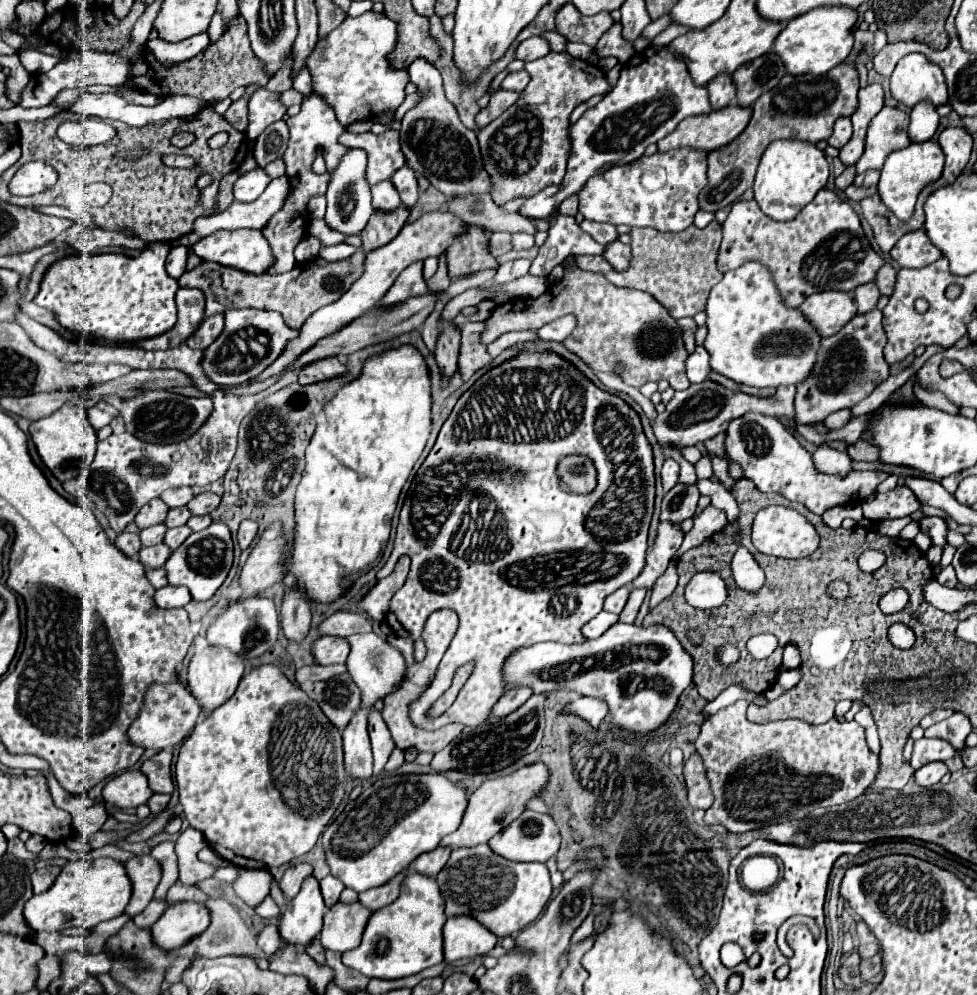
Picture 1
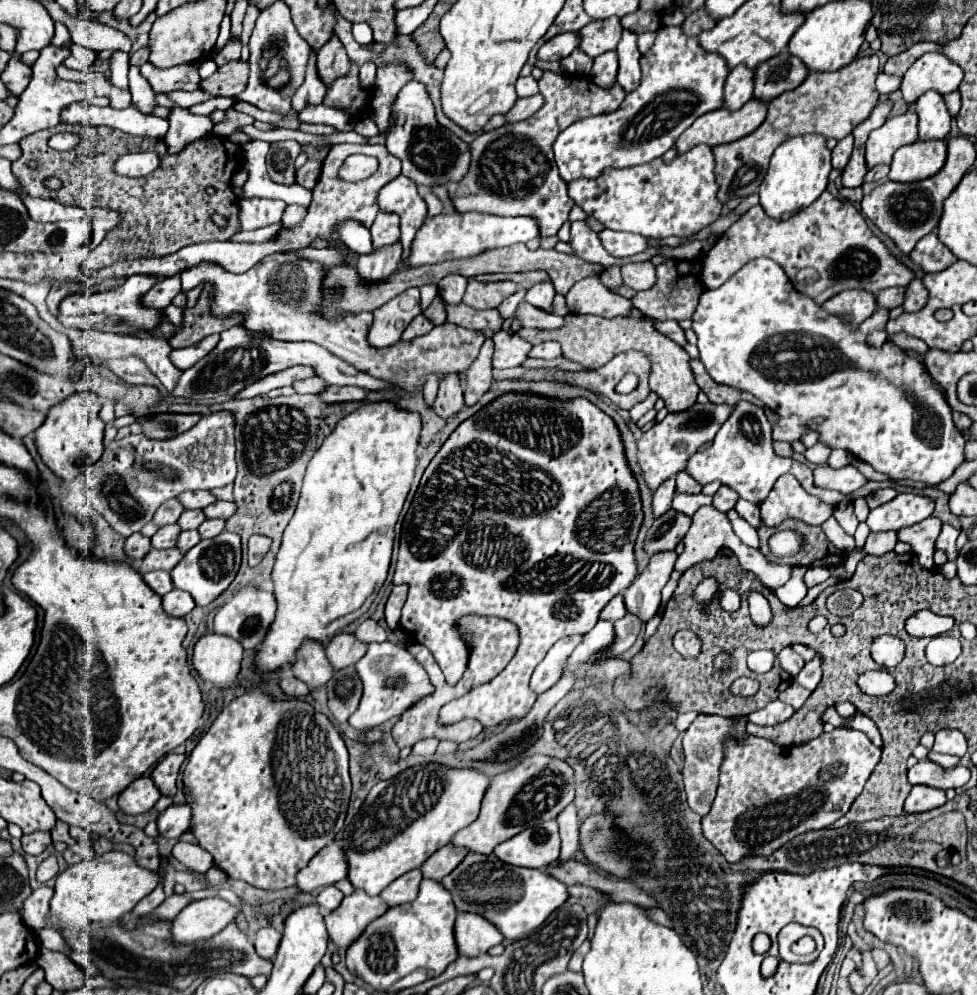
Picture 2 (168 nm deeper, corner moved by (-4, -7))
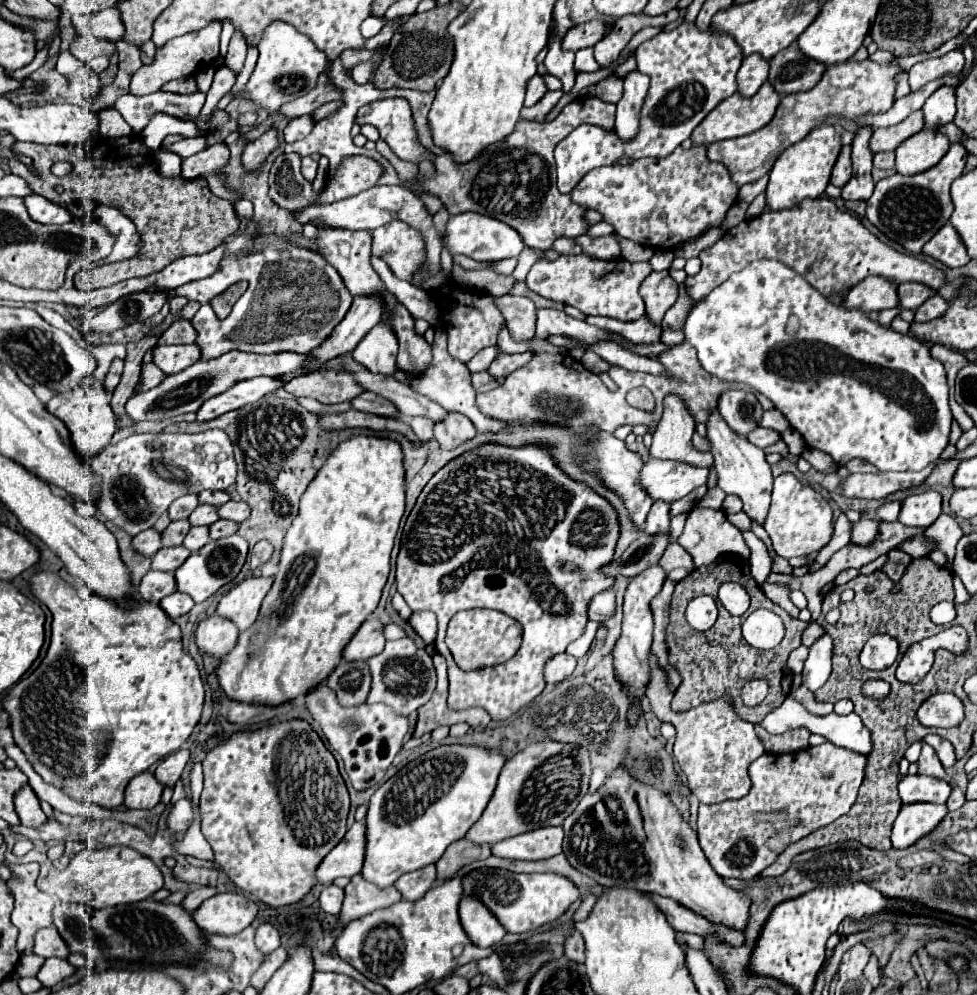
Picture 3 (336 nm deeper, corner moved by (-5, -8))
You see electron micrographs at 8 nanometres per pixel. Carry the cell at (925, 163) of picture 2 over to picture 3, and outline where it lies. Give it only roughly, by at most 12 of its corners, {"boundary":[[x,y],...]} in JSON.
{"boundary":[[920,130],[896,148],[896,170],[918,174],[936,166],[950,142]]}

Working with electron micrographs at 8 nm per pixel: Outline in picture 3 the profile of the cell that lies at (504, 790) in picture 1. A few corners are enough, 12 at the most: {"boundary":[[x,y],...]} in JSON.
{"boundary":[[556,740],[506,760],[466,838],[560,826],[588,792],[590,752]]}

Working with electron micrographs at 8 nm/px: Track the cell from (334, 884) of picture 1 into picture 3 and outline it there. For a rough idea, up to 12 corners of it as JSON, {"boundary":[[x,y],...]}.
{"boundary":[[332,884],[320,894],[320,908],[336,916],[344,890]]}

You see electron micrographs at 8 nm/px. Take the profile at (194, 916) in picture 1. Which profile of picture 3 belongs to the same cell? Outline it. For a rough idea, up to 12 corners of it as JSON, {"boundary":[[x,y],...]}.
{"boundary":[[236,892],[194,912],[206,932],[230,936],[250,926],[258,906]]}

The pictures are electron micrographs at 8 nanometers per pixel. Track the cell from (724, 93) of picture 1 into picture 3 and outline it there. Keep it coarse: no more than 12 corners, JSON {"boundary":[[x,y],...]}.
{"boundary":[[746,56],[738,70],[738,92],[754,96],[766,82],[768,62]]}

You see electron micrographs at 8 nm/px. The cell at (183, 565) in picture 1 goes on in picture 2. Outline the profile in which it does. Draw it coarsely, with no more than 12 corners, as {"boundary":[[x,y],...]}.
{"boundary":[[241,537],[201,539],[171,571],[205,607],[231,585]]}

